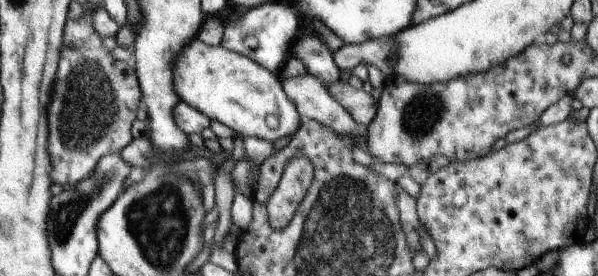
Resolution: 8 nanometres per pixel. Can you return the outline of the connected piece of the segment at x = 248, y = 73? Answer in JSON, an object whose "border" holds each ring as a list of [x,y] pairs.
{"border":[[[197,36],[183,46],[172,67],[173,86],[179,100],[205,114],[211,121],[218,120],[229,126],[241,137],[256,137],[274,142],[278,138],[293,136],[299,129],[302,119],[296,105],[287,97],[281,85],[280,75],[260,66],[247,56],[224,50],[222,45],[208,46]]]}

